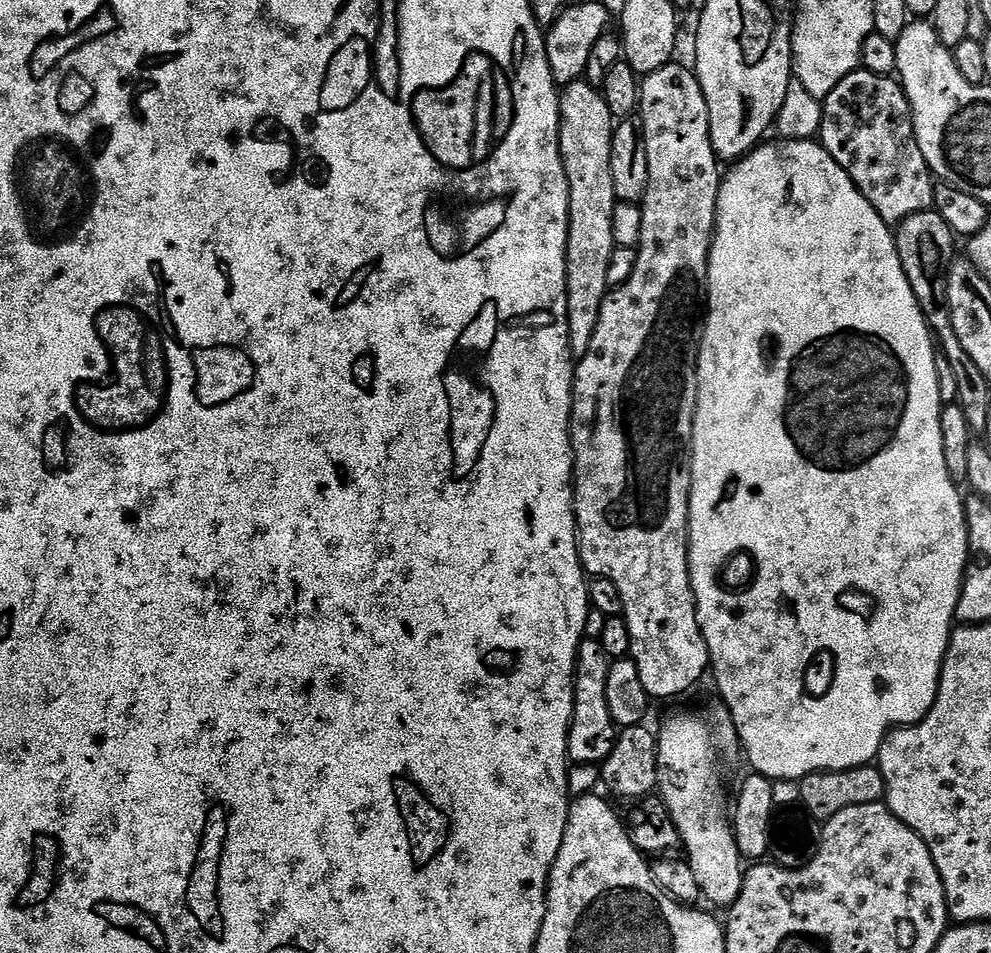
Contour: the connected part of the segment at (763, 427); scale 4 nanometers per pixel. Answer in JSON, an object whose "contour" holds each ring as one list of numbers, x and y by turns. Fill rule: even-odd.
{"contour":[[776,138,773,144,761,142,747,155,741,156,731,165,729,172,723,173,720,192,716,195,714,205,714,231,710,237,708,261,706,263,706,300,708,296,708,317,704,320,704,329,699,329,700,349,696,352,696,405,692,408,692,468,690,464,690,483,688,486,688,530,686,533,686,555,688,574,692,583,692,597,696,600,696,617,698,626,704,635,708,647,710,676,716,679,716,688,732,715,732,724,736,727,736,736,744,747,744,756,753,773,767,776,769,780,793,780,798,782,803,776,812,772,841,772,851,768,860,768,872,764,879,757,880,746,889,731,897,726,916,724,930,710,936,697,937,684,940,681,940,666,948,649,948,638,954,631,956,599,967,563,967,532,965,530,964,501,956,484,948,474,948,462,944,458,946,449,943,444,942,420,936,416,937,363,938,350,934,345,932,330,924,318,919,302,910,290,910,282,902,270,902,262,896,254,896,237,889,221,883,220,866,202,864,195,857,190,854,182,834,162,824,145,815,139],[821,648,832,655,832,681,821,696,807,696,800,683,804,680,804,667,808,664,808,652]]}

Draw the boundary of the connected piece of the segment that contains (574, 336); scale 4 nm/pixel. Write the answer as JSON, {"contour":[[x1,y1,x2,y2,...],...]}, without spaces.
{"contour":[[577,78,569,84,563,85,558,96,558,151,560,161,564,167,568,191,567,240,565,242,565,274,567,276,568,300,568,343,571,351,582,354,588,349,596,329,600,304,606,295,607,268,610,265,608,256,612,250,612,224,608,215,614,205,612,190,612,176,609,174,608,162,612,149,612,129,614,117,606,106,603,95,596,92,584,81]]}

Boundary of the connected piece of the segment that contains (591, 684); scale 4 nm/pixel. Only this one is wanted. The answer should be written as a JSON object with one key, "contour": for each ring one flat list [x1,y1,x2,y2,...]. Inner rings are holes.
{"contour":[[585,638,576,650,575,675,572,681,572,716,568,727,568,759,572,764,599,765,610,754,612,742,618,732,610,718,610,708,606,706,606,674,610,658,602,650,599,639]]}

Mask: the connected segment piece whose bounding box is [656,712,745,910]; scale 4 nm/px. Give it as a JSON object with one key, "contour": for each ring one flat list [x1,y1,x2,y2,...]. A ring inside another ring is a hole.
{"contour":[[676,712,664,720,656,732,656,787,658,796,680,835,683,855,686,857,694,879,700,887,701,897,721,910,727,909,740,893,745,869,740,868,742,857,736,846,729,817,720,813,720,752,712,737,712,728,696,712]]}

